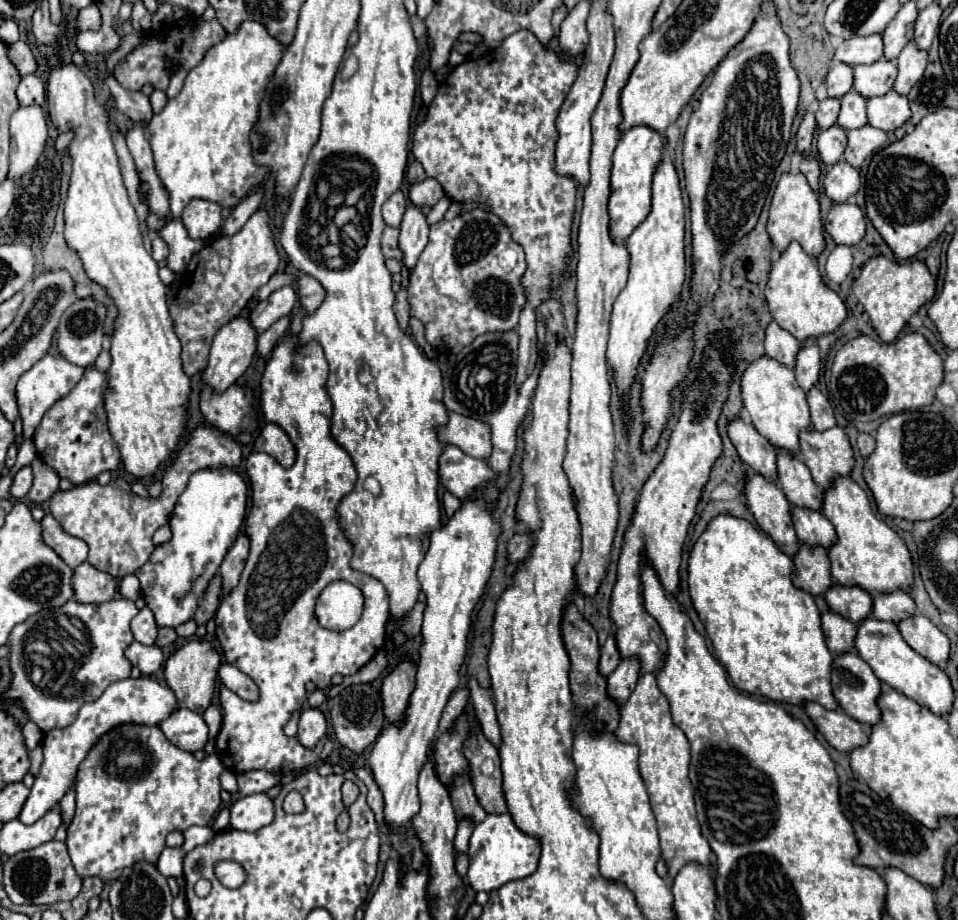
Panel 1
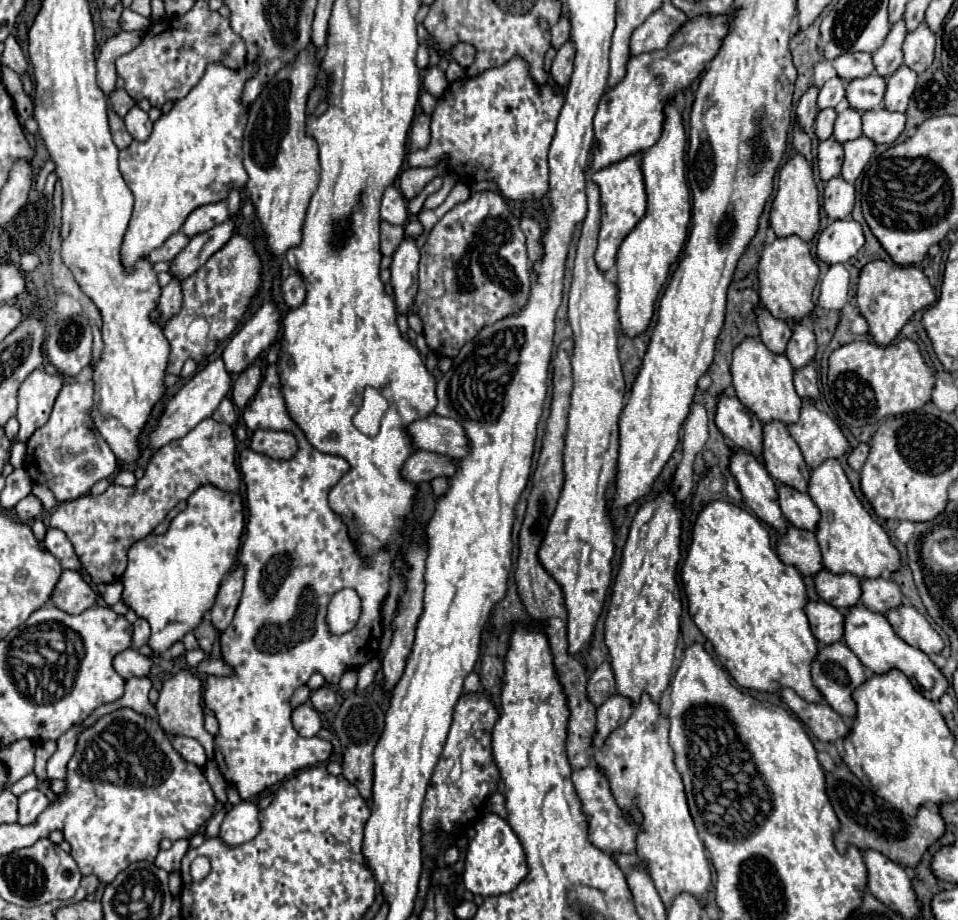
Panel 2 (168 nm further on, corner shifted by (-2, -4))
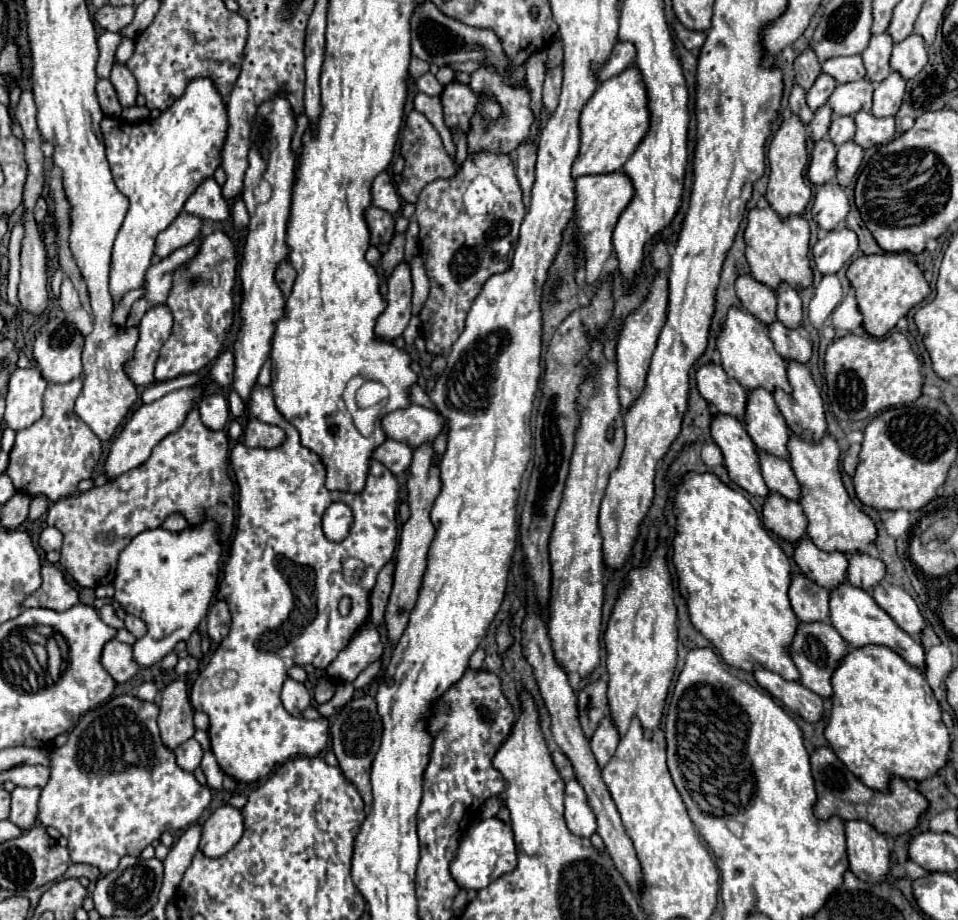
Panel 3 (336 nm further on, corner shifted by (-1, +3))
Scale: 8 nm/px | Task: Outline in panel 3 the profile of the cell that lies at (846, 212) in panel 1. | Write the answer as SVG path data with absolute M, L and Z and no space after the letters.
M838 227L824 233L812 247L814 263L822 275L836 273L858 249L858 237L848 227Z

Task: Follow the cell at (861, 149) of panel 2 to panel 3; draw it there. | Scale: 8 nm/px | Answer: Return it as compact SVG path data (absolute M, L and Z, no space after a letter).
M846 141L844 145L838 147L838 155L836 155L838 175L836 175L836 179L842 187L848 187L852 183L862 159L864 159L864 149L860 145L856 145L854 141Z

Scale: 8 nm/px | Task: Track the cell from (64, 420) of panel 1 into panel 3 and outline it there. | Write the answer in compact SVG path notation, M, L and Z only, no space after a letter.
M76 377L68 383L50 385L44 393L42 417L34 425L16 433L16 443L10 451L6 473L12 477L18 491L26 491L28 495L42 493L50 501L58 501L76 493L78 483L94 475L96 465L100 465L102 443L92 433L92 429L74 413L74 401L80 395L82 385L82 377Z

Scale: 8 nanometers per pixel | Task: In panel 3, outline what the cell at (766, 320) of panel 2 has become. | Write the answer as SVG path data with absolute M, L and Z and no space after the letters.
M744 275L736 281L736 295L740 297L746 311L764 325L768 325L768 321L776 321L776 293L770 287L758 283L750 275Z

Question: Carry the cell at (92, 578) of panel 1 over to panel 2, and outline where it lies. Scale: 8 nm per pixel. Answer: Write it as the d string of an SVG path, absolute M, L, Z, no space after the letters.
M63 570L51 602L55 608L67 612L67 614L81 614L83 610L91 608L95 604L97 594L91 590L91 586L79 576L75 570Z

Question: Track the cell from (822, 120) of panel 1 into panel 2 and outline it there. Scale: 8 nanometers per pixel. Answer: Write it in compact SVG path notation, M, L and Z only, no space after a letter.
M825 108L817 114L815 118L815 130L817 130L817 138L819 140L827 140L833 134L833 124L835 124L837 112L833 108Z

